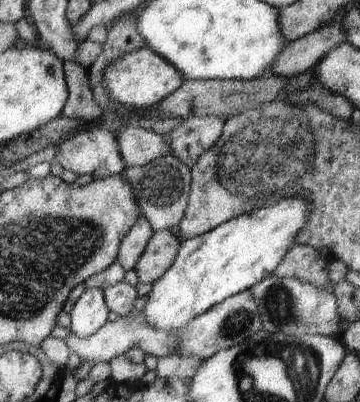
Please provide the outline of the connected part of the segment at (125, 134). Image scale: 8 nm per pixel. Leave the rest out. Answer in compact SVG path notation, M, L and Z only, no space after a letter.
M135 124L124 125L116 133L121 156L128 167L145 165L170 151L162 135Z

